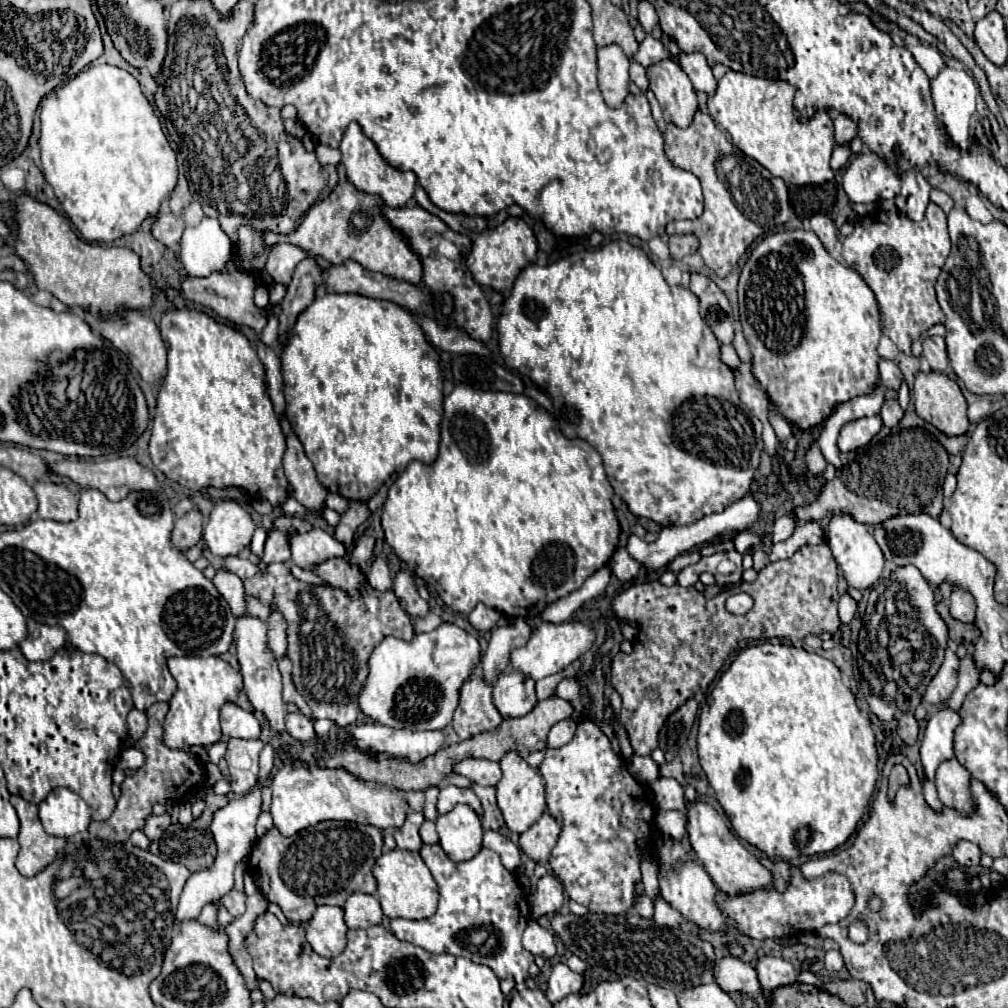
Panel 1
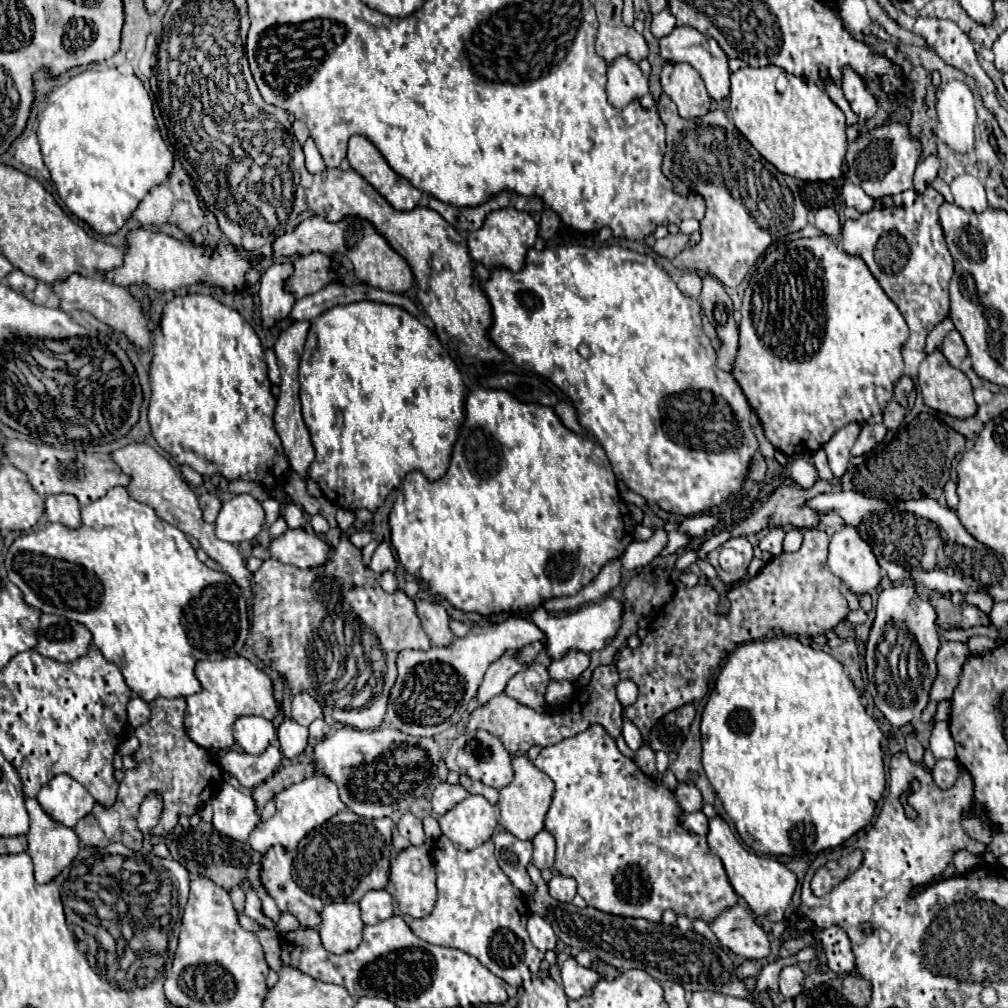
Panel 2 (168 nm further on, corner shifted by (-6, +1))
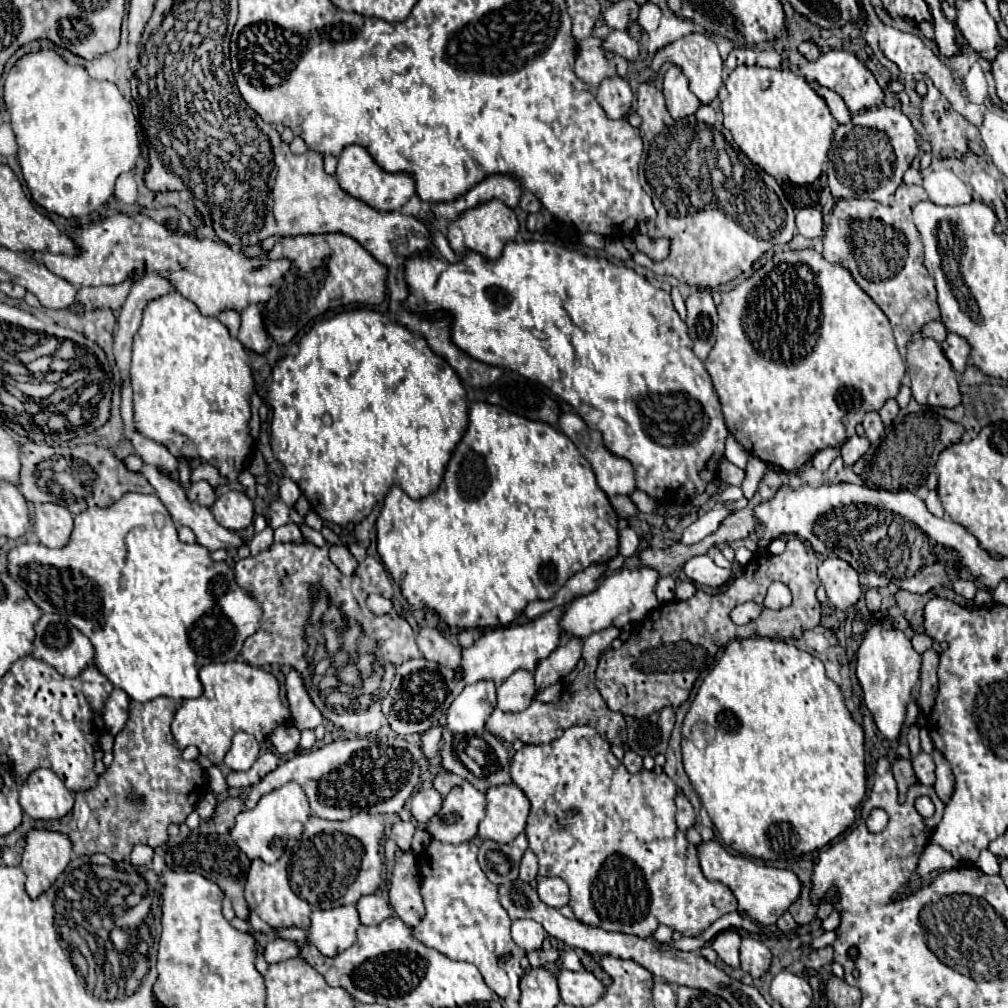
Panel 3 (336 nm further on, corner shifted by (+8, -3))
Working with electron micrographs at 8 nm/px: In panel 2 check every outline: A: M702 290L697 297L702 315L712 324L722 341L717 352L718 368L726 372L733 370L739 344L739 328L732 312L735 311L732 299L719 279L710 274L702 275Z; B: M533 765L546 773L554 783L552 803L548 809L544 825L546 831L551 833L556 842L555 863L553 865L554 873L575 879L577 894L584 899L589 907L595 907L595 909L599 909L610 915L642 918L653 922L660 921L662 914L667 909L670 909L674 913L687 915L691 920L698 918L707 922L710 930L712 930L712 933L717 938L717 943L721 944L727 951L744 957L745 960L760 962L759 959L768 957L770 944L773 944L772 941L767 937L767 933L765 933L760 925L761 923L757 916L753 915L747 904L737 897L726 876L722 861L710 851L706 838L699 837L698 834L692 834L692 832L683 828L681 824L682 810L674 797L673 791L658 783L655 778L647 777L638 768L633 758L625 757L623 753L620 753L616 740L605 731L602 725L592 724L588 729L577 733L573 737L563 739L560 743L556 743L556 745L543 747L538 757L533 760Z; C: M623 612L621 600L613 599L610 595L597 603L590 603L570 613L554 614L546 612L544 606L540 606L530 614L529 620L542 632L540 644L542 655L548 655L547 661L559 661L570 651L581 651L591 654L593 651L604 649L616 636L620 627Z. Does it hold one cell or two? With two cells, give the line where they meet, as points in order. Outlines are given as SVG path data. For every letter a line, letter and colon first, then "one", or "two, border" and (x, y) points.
A: one
B: two, border (738, 899), (730, 907), (724, 908), (707, 922)
C: one

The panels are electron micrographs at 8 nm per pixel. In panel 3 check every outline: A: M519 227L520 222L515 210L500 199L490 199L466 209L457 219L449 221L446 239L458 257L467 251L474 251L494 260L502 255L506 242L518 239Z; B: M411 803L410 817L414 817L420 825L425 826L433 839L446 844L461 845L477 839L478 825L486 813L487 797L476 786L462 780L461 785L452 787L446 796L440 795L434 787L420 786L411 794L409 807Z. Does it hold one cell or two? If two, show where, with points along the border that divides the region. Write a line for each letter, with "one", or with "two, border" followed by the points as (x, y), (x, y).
A: one
B: two, border (443, 796), (441, 806), (426, 822), (425, 826)

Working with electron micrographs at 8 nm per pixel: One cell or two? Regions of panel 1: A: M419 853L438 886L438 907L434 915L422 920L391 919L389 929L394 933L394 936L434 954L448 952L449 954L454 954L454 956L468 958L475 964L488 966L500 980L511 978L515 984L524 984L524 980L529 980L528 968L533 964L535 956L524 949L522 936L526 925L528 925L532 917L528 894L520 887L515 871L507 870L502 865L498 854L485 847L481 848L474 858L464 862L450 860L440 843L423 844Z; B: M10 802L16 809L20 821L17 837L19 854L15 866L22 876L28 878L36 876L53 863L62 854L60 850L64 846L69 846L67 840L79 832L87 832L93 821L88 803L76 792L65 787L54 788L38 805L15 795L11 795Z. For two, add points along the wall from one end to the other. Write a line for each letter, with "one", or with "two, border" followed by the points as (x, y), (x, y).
A: one
B: two, border (38, 805), (38, 817), (41, 826), (51, 835), (67, 839)

